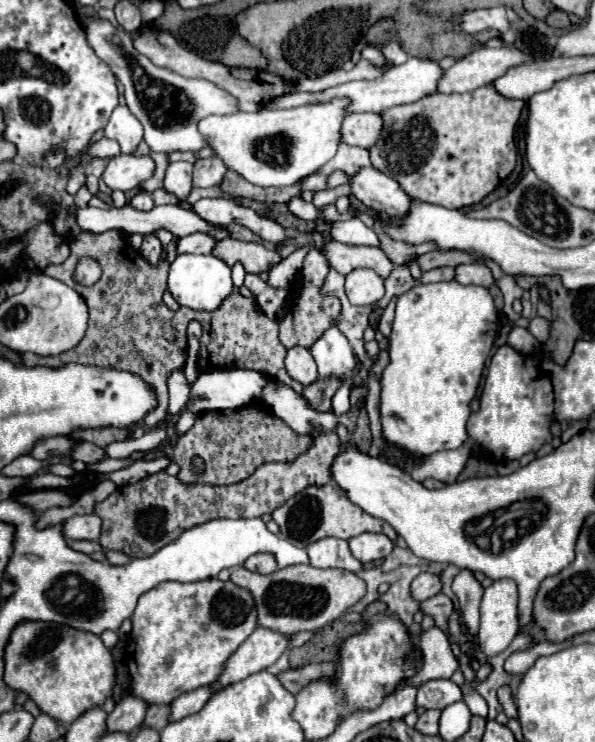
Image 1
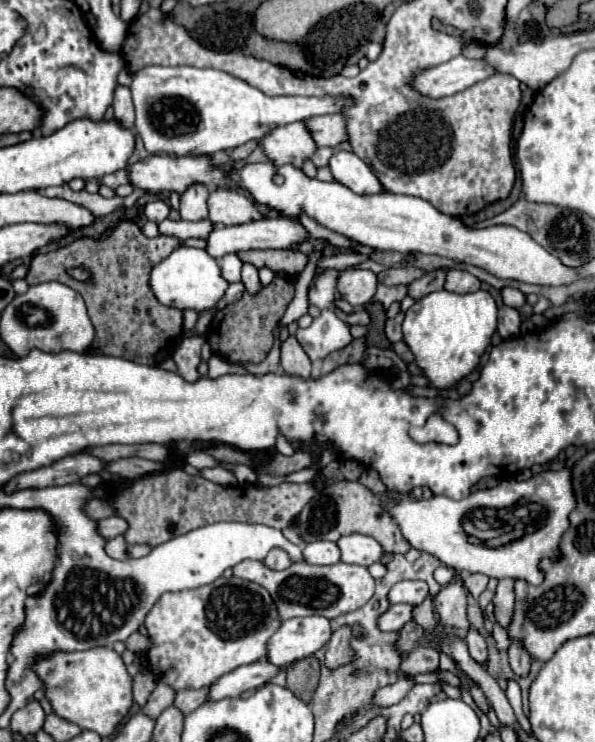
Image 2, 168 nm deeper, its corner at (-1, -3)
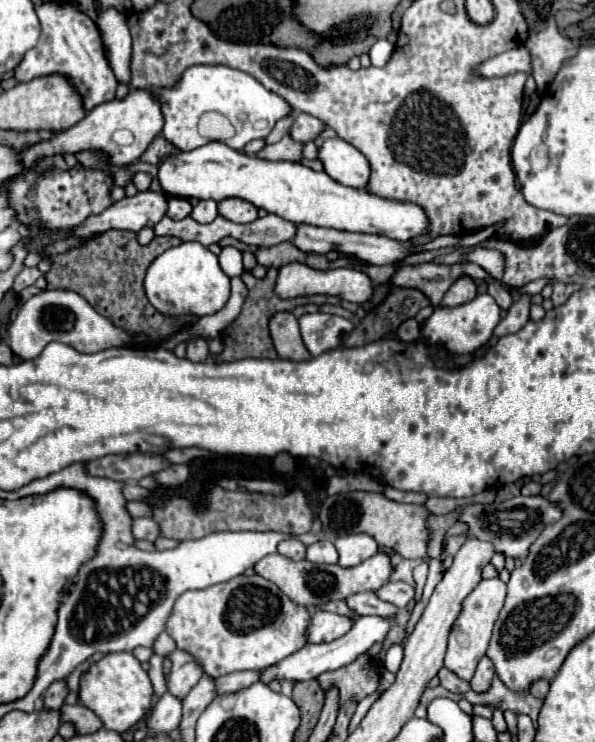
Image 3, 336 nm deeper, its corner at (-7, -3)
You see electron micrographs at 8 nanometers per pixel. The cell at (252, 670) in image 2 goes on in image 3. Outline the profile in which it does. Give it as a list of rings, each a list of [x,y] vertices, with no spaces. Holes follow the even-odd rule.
[[[361,616],[355,626],[341,636],[339,640],[333,640],[331,644],[307,644],[305,648],[301,648],[299,652],[291,654],[289,658],[281,660],[279,664],[267,668],[261,672],[261,680],[265,684],[269,684],[271,680],[289,680],[289,682],[301,682],[301,680],[313,680],[323,672],[331,672],[337,668],[343,668],[351,662],[355,662],[357,656],[365,654],[373,644],[383,642],[387,632],[391,630],[391,626],[395,624],[395,618],[385,618],[385,616]]]

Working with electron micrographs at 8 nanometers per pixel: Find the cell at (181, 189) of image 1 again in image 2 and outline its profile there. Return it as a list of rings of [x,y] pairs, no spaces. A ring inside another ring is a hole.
[[[191,184],[185,192],[179,194],[179,214],[183,220],[205,220],[207,218],[207,196],[209,188],[205,184]]]

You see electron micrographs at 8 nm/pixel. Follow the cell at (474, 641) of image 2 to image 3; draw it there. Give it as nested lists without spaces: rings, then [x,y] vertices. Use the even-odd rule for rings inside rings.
[[[483,656],[477,670],[475,670],[475,676],[471,678],[471,690],[473,692],[487,692],[491,688],[493,676],[495,676],[493,664],[491,664],[491,660],[487,656]]]

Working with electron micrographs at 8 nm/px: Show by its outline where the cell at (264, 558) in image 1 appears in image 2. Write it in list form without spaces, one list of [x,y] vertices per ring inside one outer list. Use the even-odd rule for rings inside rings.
[[[273,548],[273,550],[265,556],[263,564],[265,564],[267,568],[273,568],[273,570],[285,570],[285,568],[291,566],[291,560],[289,560],[289,556],[287,556],[281,548]]]

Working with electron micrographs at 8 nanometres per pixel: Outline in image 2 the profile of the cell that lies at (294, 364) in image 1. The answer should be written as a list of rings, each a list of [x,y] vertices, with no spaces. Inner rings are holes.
[[[289,336],[281,344],[281,366],[283,366],[285,374],[289,374],[289,376],[297,376],[303,380],[307,380],[311,376],[311,360],[303,352],[303,348],[295,336]]]

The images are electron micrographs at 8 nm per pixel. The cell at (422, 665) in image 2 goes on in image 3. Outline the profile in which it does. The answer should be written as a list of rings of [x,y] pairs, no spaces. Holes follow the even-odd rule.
[[[441,668],[437,676],[441,678],[441,686],[445,686],[449,692],[465,694],[465,692],[469,690],[469,682],[465,682],[465,680],[459,680],[459,678],[457,678],[453,672],[449,672],[447,668]]]

